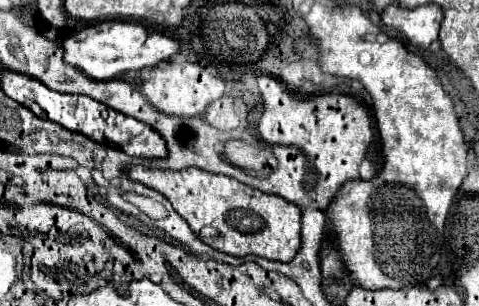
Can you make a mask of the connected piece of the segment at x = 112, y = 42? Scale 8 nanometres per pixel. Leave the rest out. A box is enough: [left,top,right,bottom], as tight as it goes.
[63,21,179,81]

